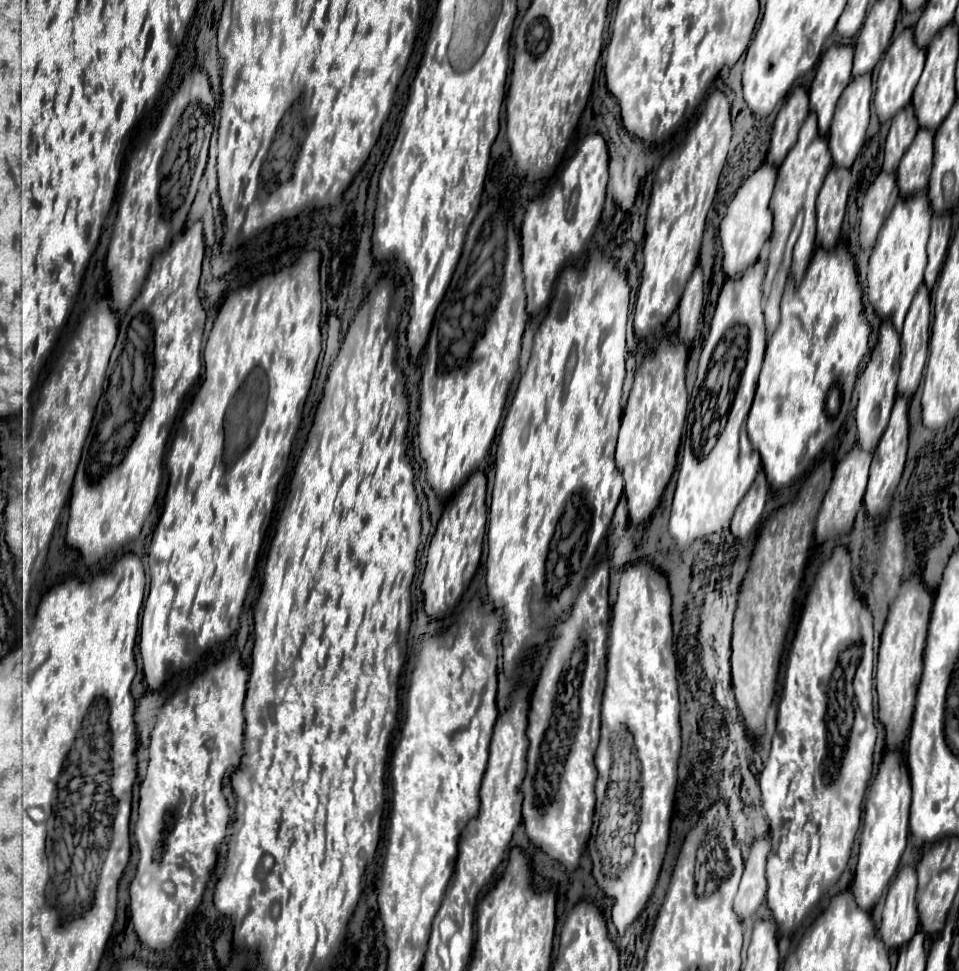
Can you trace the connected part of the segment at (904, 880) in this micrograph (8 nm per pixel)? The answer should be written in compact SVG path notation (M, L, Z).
M906 865L898 871L892 881L884 911L880 937L888 949L898 949L912 939L918 929L918 909L916 909L916 869Z

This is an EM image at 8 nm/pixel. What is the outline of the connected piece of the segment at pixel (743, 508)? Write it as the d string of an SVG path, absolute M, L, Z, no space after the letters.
M760 469L752 487L744 495L744 499L740 501L740 505L736 507L736 513L732 517L732 529L730 531L740 541L750 537L758 529L760 517L764 511L764 503L766 503L766 495L768 495L768 481L766 481L764 471Z

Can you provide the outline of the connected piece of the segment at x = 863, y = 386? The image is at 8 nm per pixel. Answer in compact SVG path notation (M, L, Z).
M886 319L880 325L878 343L870 355L870 361L862 375L858 377L858 407L856 407L856 425L858 425L858 441L864 449L874 449L880 441L880 435L884 433L888 425L888 417L894 405L896 397L896 379L898 379L898 355L900 355L900 337L896 329L892 327L892 321Z

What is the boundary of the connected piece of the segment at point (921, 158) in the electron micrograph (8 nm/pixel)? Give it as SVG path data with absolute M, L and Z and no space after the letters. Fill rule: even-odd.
M920 127L916 139L912 141L912 147L908 147L908 151L904 153L904 159L900 161L900 167L896 171L902 197L910 197L912 193L928 187L934 157L932 139L934 133L930 129Z

